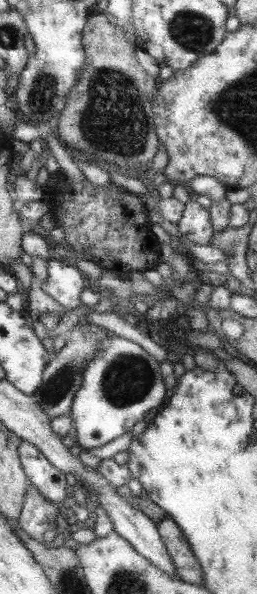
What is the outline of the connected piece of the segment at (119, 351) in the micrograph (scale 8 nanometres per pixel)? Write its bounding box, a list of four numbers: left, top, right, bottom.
[69,332,167,451]

